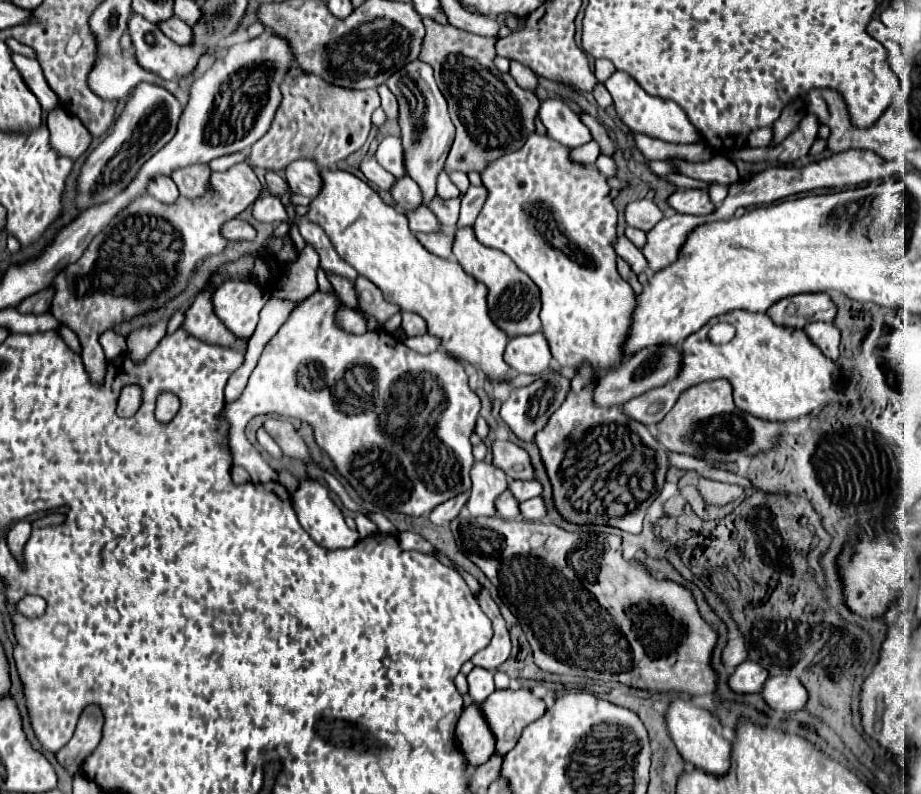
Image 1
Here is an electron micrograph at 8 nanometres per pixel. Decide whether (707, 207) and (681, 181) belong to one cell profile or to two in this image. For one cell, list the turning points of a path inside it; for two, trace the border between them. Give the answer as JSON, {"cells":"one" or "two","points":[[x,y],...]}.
{"cells":"two","points":[[678,190],[689,188],[702,189],[708,191]]}

